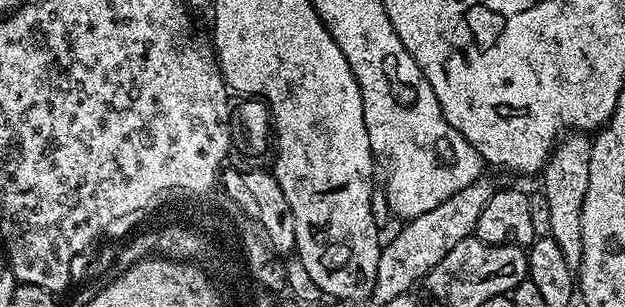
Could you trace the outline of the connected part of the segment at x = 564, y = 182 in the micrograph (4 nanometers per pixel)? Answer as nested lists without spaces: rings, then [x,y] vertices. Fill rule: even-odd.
[[[576,130],[562,135],[553,146],[548,160],[545,161],[540,187],[547,198],[551,213],[551,230],[549,235],[559,242],[567,266],[574,270],[581,267],[583,252],[583,198],[587,198],[587,182],[591,179],[591,146],[592,139],[586,133]]]

